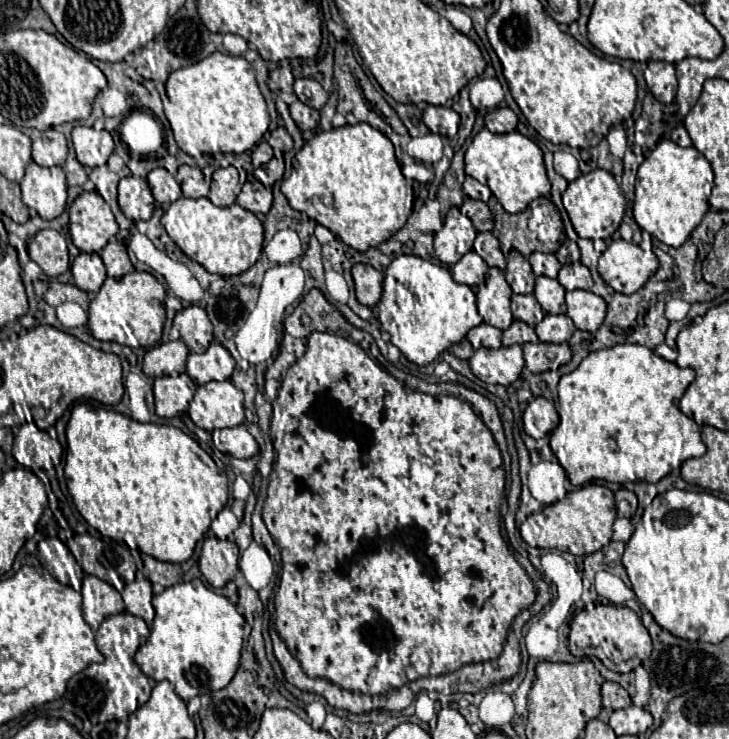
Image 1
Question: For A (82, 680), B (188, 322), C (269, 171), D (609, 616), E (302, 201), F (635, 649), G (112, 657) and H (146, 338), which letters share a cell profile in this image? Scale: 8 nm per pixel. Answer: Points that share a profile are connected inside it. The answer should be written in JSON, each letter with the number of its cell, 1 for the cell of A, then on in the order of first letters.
{"A":1,"B":2,"C":3,"D":4,"E":5,"F":4,"G":1,"H":6}

